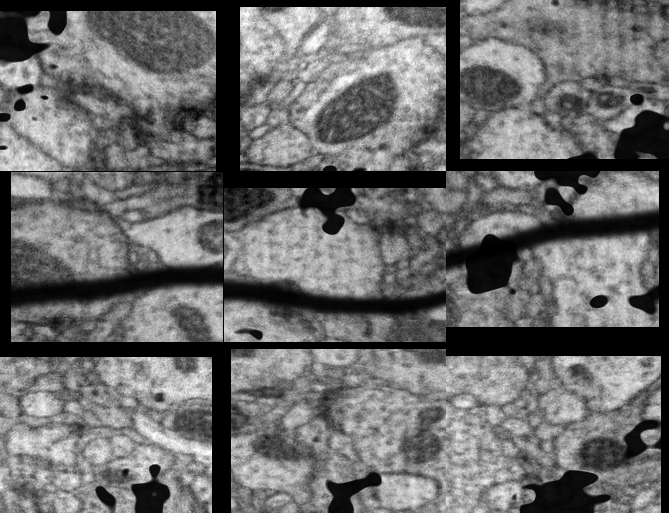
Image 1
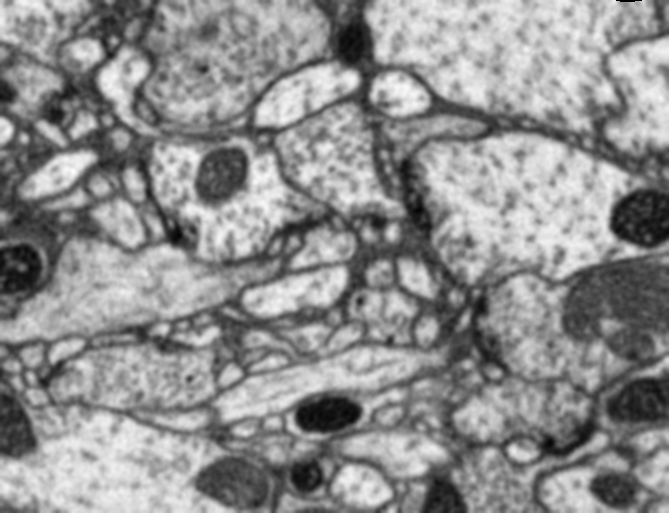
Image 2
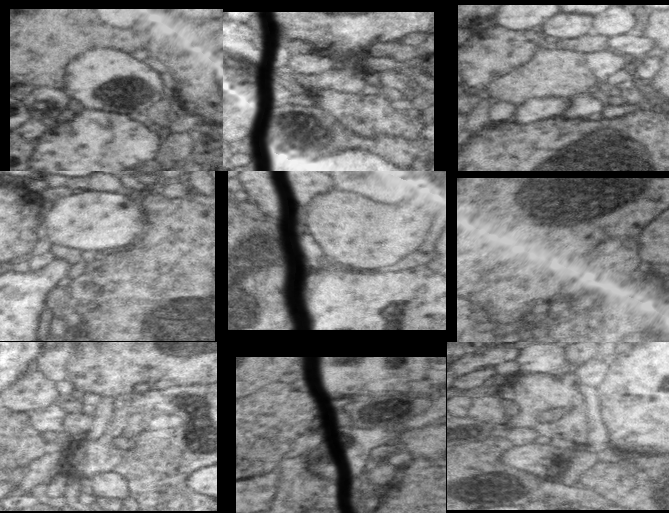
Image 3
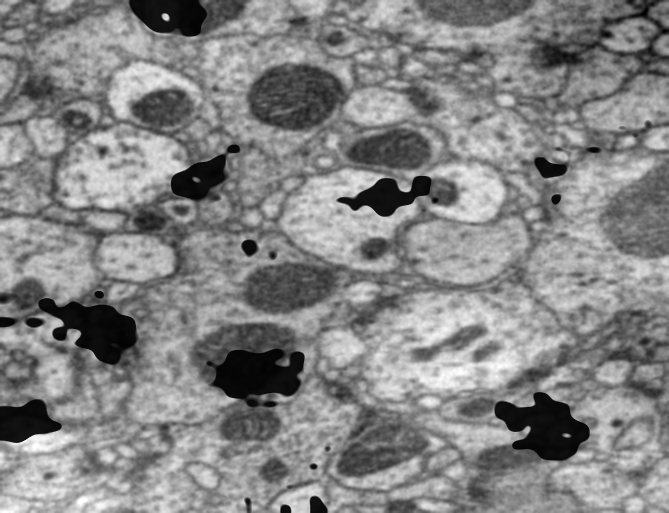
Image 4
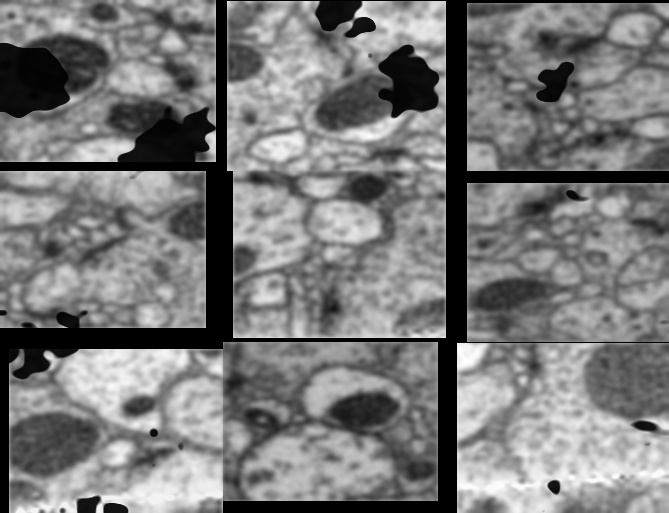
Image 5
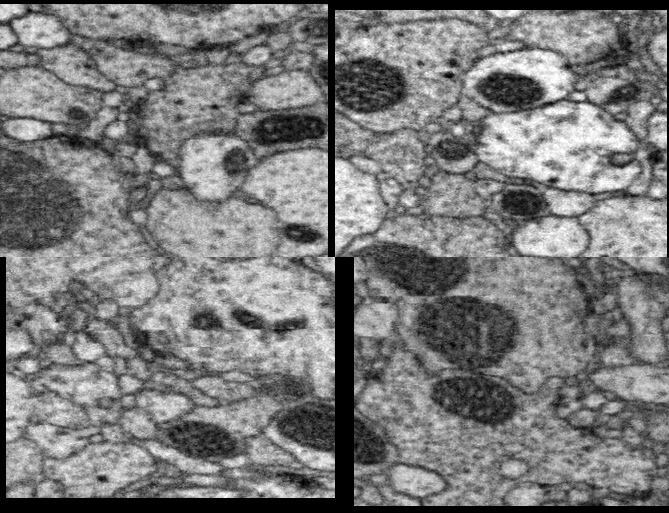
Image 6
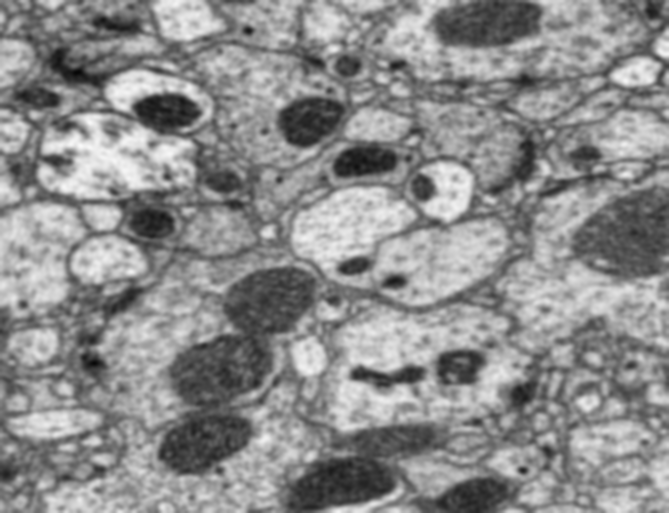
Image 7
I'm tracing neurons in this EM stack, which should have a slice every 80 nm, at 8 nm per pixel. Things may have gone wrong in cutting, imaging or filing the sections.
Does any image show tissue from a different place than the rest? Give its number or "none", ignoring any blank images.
2

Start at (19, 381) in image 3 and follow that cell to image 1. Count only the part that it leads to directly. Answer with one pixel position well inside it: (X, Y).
(560, 406)

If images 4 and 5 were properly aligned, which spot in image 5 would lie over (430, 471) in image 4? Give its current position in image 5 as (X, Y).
(422, 126)

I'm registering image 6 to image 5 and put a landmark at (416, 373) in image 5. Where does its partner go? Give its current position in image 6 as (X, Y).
(458, 54)

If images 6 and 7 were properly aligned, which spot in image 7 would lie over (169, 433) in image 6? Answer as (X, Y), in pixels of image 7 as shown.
(515, 491)

